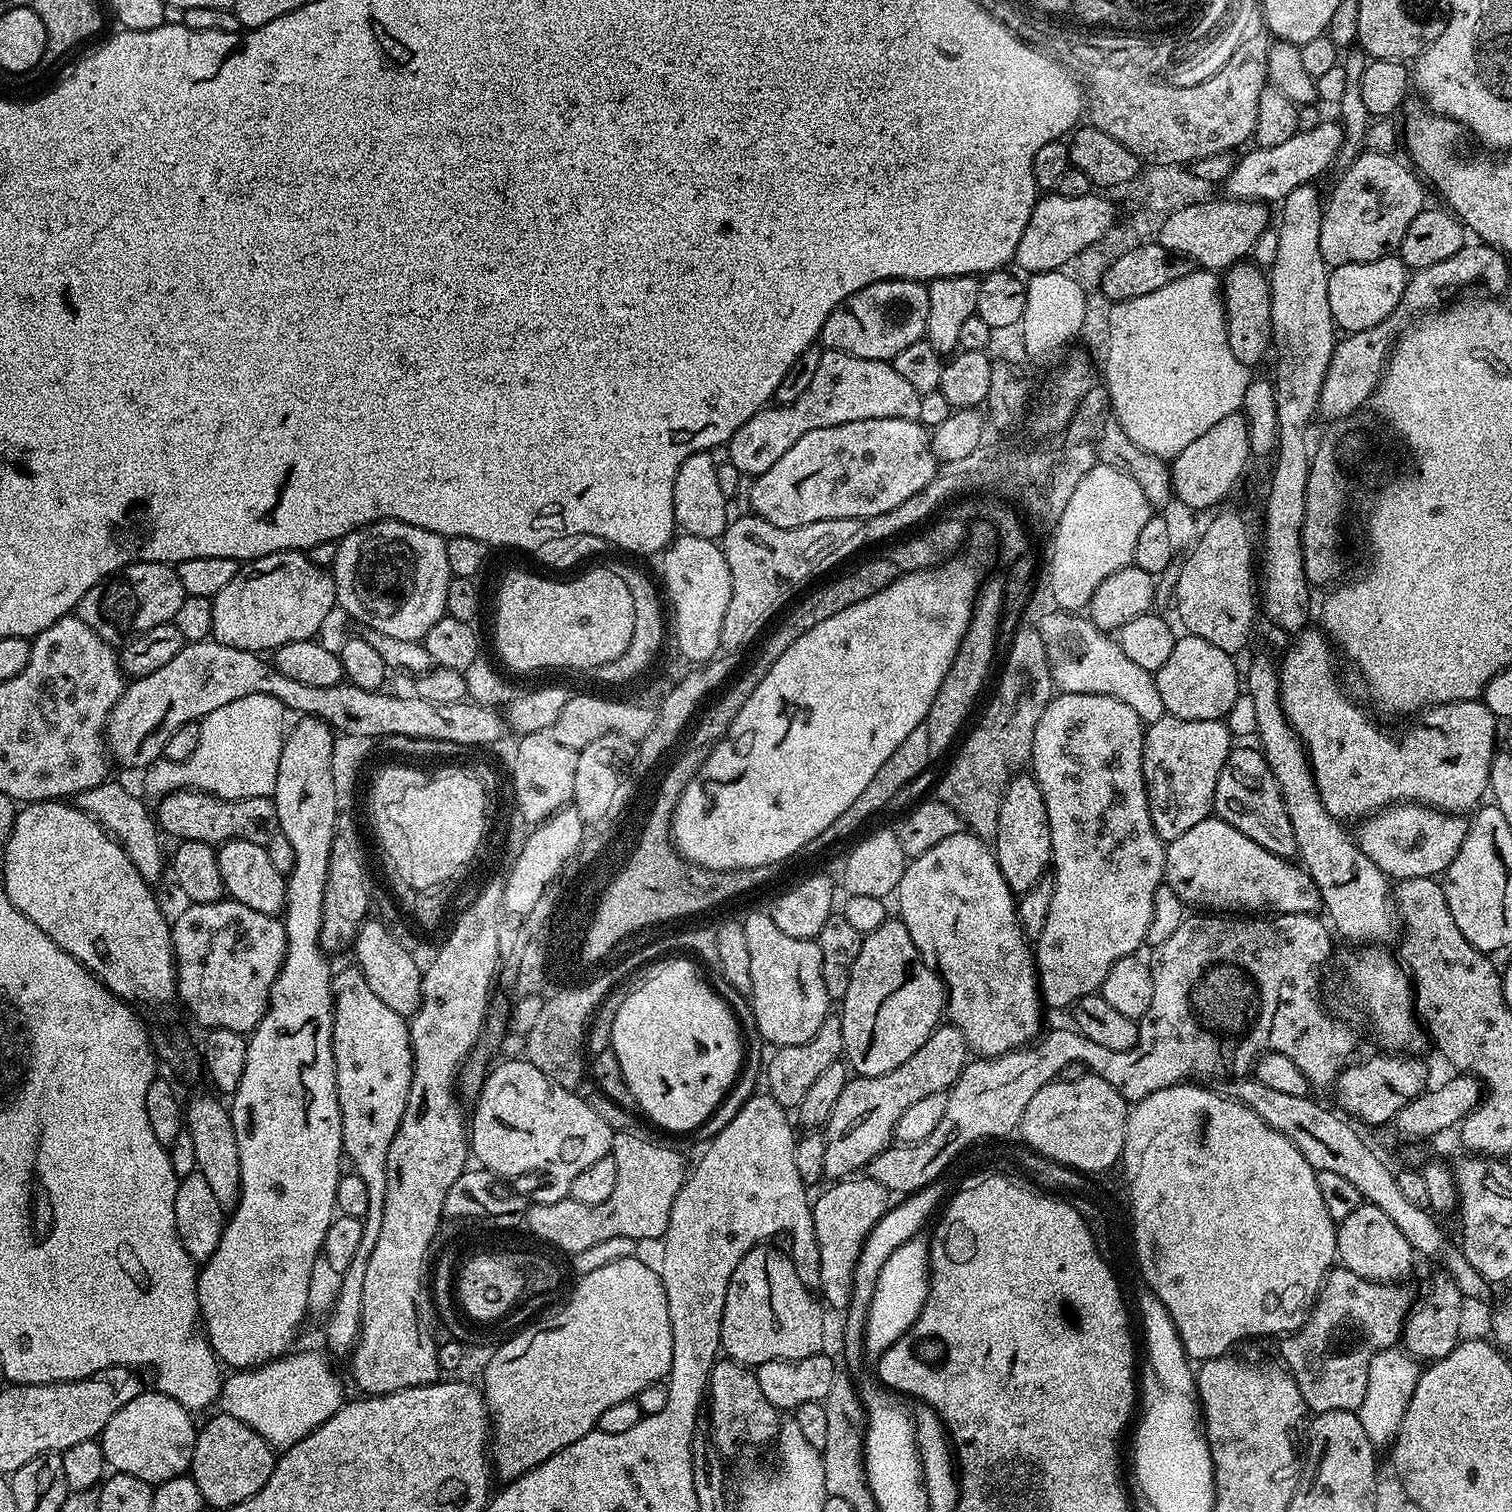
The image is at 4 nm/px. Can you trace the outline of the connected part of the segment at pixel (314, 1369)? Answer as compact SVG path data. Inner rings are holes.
M323 1351L295 1352L260 1365L260 1430L257 1434L276 1450L294 1446L306 1438L306 1434L326 1422L346 1400L328 1365L329 1357Z

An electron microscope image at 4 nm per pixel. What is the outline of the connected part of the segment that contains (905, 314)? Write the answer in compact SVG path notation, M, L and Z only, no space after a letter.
M879 280L862 290L858 290L850 298L846 298L826 318L820 331L820 340L825 349L834 352L845 352L867 360L883 360L891 362L898 350L906 350L910 342L925 339L926 318L930 314L930 298L928 284L919 280Z

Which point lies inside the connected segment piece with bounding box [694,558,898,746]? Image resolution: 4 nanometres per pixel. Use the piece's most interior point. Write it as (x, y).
(867, 579)

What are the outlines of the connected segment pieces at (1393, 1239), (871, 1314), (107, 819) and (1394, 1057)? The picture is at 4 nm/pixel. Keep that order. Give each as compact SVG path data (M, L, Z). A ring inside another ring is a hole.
M1361 1202L1358 1210L1336 1226L1336 1254L1339 1263L1351 1272L1381 1282L1396 1282L1412 1268L1414 1253L1410 1242L1406 1242L1402 1230L1390 1222L1390 1214L1378 1210L1378 1206Z
M925 1235L915 1236L890 1254L882 1270L879 1271L878 1284L868 1311L864 1336L865 1363L879 1363L881 1354L889 1349L906 1332L921 1312L928 1296L931 1280L931 1247Z
M107 780L76 798L77 807L94 817L105 829L111 832L126 849L128 857L150 885L157 885L163 872L166 872L166 854L162 852L162 834L150 808L122 785Z
M1404 1054L1380 1055L1384 1056L1372 1056L1361 1064L1349 1063L1334 1085L1337 1104L1335 1107L1349 1117L1357 1116L1364 1124L1395 1121L1396 1115L1406 1107L1409 1100L1425 1091L1429 1083L1428 1072L1422 1061Z

